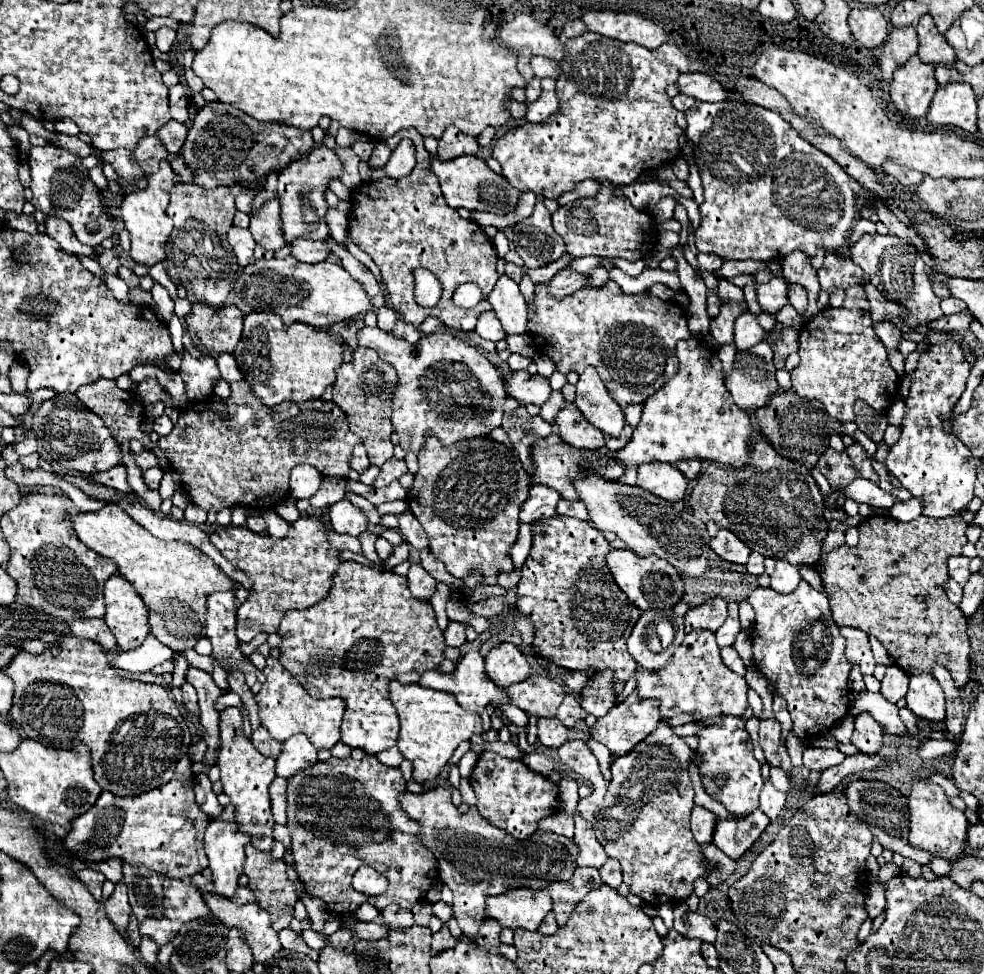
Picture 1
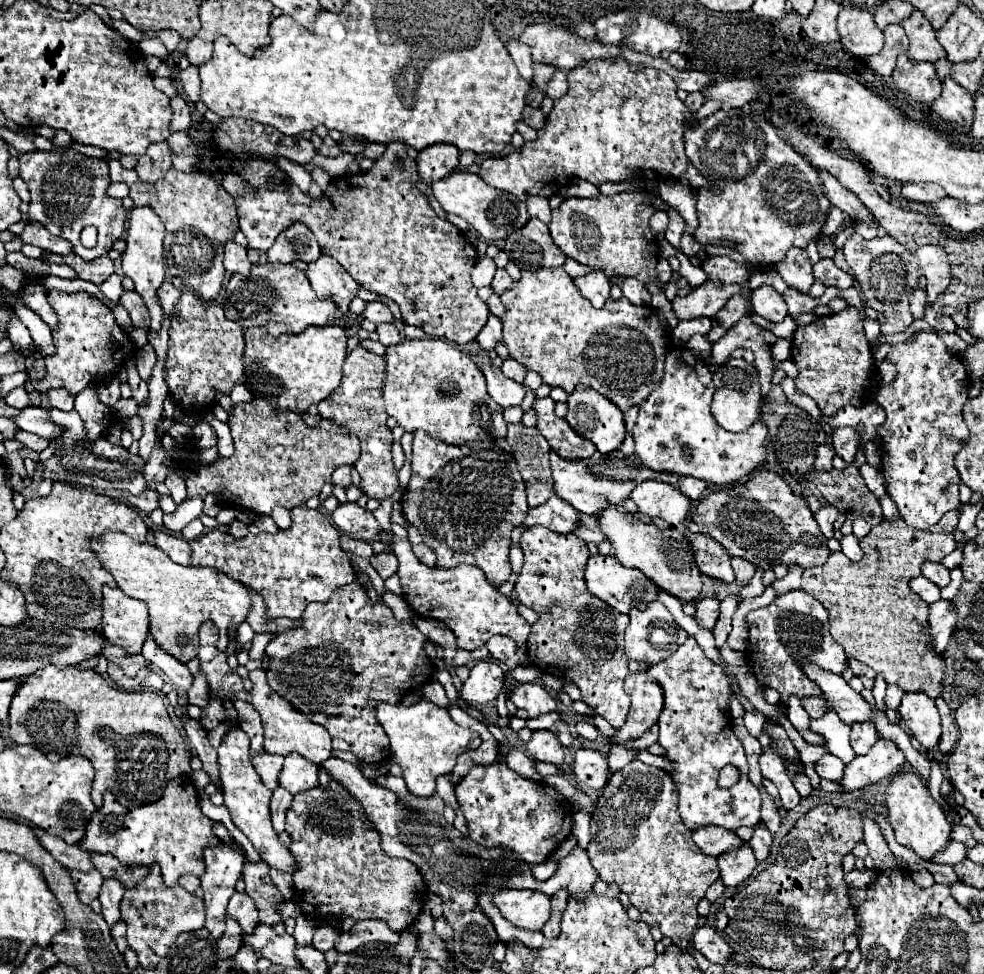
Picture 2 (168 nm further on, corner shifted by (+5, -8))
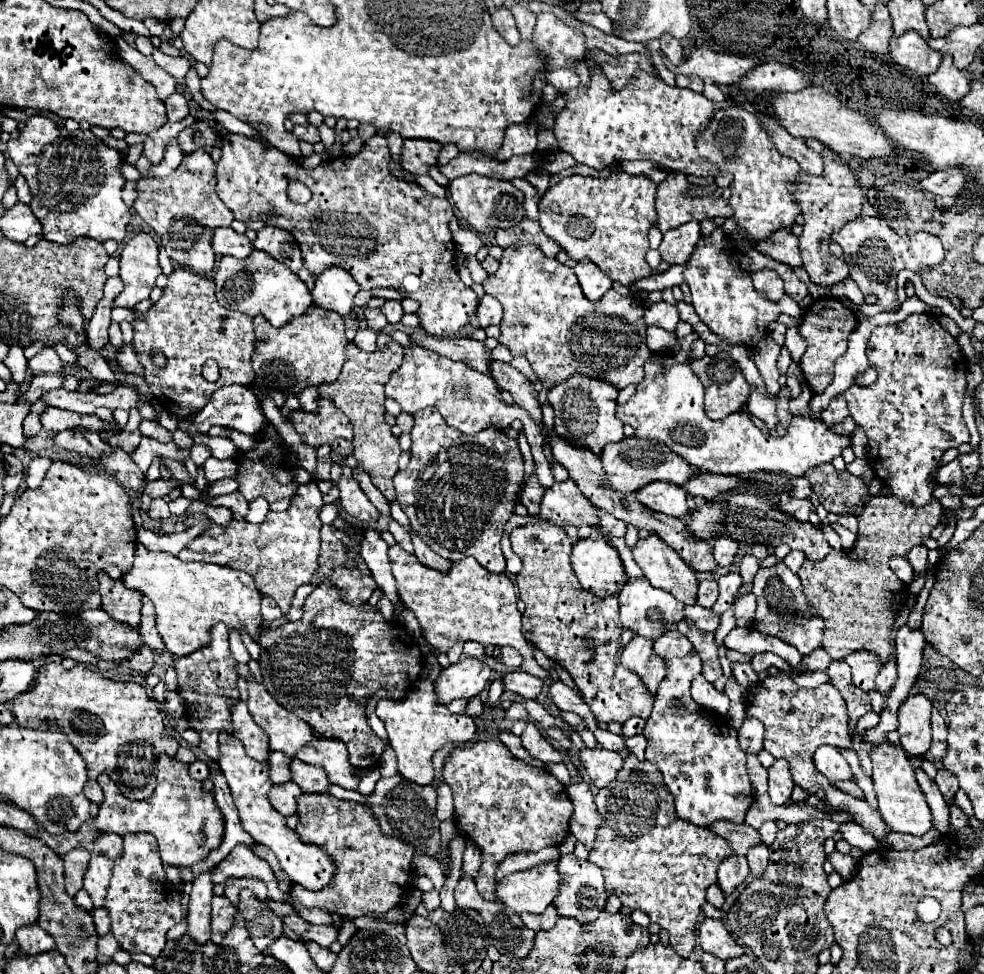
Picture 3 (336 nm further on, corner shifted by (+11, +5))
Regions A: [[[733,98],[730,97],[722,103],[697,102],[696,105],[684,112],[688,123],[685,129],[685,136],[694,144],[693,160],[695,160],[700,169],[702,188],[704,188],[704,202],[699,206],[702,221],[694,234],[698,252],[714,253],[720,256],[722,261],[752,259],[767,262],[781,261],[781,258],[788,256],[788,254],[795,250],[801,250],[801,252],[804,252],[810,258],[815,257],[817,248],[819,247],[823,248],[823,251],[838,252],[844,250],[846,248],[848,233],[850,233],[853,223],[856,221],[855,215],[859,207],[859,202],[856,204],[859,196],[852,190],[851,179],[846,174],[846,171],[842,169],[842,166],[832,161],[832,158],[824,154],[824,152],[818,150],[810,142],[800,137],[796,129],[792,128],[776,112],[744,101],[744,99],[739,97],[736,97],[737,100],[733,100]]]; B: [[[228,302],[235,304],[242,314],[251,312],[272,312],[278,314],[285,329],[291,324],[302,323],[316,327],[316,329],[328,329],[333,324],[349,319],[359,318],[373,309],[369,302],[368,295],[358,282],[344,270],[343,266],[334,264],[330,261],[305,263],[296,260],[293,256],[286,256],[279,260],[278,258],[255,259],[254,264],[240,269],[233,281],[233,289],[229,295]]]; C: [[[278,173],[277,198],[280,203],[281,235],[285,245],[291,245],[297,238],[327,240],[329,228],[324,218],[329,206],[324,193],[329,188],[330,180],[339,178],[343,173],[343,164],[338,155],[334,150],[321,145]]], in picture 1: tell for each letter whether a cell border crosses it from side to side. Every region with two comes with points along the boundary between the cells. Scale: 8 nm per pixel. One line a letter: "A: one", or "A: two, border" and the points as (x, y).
A: one
B: one
C: one

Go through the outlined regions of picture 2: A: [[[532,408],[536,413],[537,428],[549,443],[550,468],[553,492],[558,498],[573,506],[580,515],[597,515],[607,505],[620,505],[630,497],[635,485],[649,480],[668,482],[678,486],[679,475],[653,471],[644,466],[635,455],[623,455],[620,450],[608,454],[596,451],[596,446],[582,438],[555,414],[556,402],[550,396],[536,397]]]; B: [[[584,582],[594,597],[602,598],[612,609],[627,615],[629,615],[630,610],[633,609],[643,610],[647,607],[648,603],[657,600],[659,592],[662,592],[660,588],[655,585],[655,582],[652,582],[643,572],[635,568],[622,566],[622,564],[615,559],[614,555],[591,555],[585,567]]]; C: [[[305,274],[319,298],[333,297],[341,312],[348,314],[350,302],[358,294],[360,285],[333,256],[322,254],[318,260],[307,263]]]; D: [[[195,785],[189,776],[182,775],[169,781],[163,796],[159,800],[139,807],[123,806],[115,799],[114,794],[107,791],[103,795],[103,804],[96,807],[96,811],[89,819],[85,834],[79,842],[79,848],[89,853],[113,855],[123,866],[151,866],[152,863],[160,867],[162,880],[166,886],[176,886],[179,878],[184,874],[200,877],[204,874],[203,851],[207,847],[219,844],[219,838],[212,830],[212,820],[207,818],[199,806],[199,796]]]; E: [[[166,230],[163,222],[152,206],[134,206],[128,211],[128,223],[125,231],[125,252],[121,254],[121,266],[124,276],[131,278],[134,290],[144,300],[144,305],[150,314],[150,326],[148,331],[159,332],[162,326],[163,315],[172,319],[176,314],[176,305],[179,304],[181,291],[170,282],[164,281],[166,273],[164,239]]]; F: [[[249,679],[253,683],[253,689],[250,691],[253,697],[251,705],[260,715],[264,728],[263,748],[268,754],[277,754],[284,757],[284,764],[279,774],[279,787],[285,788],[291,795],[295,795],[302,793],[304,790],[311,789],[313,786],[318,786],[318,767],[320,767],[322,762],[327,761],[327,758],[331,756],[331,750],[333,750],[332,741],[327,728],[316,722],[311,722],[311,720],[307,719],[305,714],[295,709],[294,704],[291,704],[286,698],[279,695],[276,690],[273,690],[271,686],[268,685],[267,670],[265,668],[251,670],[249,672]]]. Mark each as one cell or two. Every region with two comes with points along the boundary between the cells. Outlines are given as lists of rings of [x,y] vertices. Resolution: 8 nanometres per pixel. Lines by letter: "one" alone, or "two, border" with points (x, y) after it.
A: two, border (551, 450), (568, 458), (590, 457), (596, 451)
B: one
C: one
D: one
E: two, border (164, 281), (156, 289), (155, 293), (164, 314)
F: two, border (283, 756), (290, 752), (298, 752), (318, 766)

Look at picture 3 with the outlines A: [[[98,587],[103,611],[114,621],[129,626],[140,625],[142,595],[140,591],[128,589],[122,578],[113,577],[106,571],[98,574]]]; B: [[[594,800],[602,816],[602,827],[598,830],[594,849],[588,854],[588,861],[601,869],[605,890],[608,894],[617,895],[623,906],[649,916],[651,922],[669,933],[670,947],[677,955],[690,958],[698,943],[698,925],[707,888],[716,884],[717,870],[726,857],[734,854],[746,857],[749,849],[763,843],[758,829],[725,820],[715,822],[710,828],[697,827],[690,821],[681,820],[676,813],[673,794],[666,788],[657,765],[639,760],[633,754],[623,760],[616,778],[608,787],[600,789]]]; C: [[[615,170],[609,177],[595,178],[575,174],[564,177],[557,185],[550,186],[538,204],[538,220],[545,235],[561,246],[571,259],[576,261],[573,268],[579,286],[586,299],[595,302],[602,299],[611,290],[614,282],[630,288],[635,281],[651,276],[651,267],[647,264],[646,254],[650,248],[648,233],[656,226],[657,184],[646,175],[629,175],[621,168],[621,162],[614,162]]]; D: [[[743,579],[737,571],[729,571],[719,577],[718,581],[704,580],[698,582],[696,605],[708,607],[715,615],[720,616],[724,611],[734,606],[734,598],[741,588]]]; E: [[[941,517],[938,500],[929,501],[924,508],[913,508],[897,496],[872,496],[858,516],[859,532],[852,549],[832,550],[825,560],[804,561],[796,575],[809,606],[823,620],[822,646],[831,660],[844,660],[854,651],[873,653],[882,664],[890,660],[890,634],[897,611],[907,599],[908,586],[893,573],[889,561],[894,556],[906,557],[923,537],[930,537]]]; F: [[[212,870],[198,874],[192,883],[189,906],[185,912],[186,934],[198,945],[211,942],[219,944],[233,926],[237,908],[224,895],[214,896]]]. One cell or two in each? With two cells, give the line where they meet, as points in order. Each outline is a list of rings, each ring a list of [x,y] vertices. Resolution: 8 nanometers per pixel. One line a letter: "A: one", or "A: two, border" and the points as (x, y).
A: one
B: two, border (710, 827), (730, 845), (734, 853)
C: two, border (576, 262), (583, 257), (590, 259), (613, 282)
D: two, border (718, 581), (716, 599), (710, 608)
E: one
F: two, border (213, 895), (211, 898), (209, 924), (211, 928), (210, 939)

